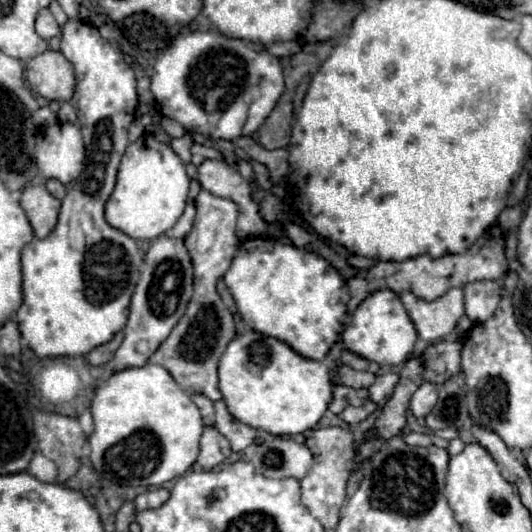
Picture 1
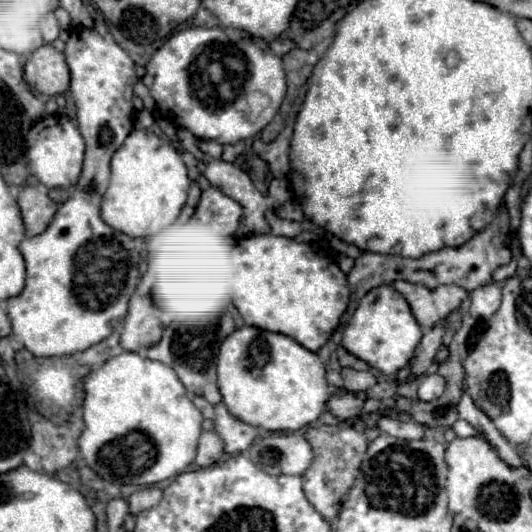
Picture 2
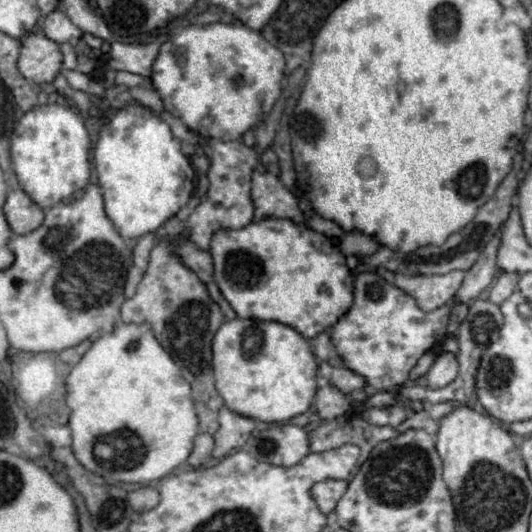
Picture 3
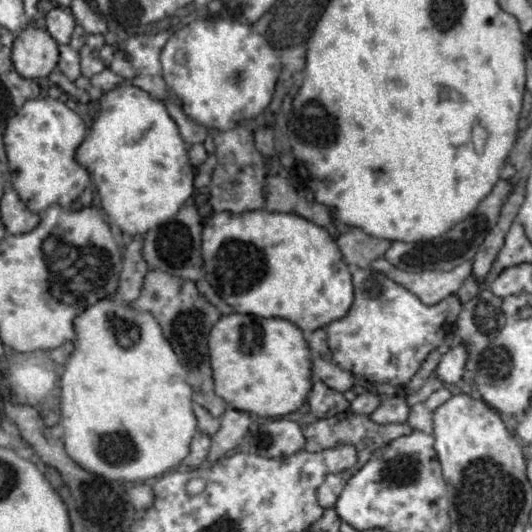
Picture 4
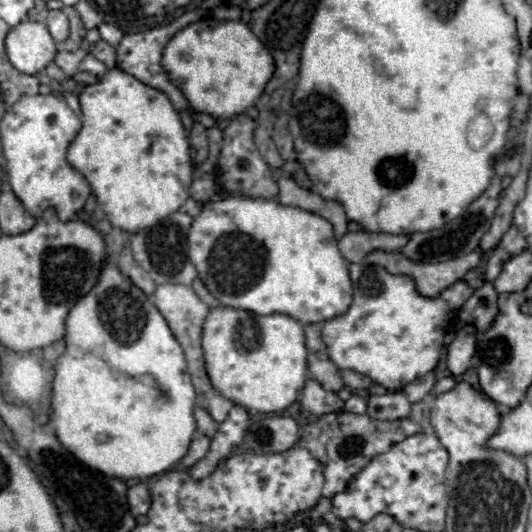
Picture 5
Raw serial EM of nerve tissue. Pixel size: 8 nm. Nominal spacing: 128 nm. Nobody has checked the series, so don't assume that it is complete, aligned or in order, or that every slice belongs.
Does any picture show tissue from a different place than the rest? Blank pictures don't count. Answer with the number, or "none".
none

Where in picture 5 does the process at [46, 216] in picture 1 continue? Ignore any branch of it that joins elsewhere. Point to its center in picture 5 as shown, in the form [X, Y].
[13, 218]

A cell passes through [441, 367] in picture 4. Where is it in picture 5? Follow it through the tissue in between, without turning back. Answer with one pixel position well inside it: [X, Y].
[460, 352]

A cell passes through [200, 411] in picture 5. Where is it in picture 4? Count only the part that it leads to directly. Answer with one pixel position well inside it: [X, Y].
[207, 424]

